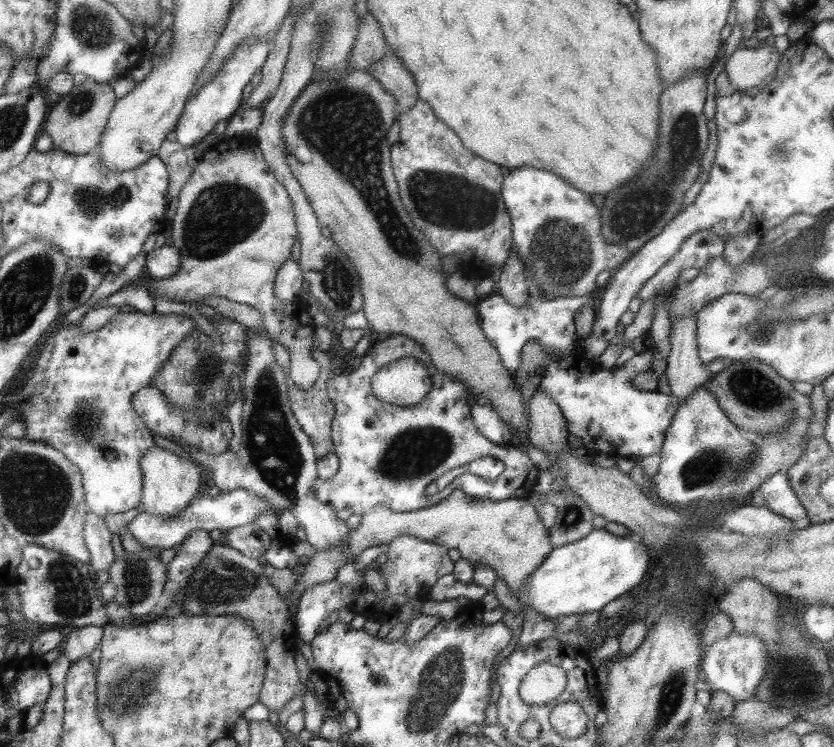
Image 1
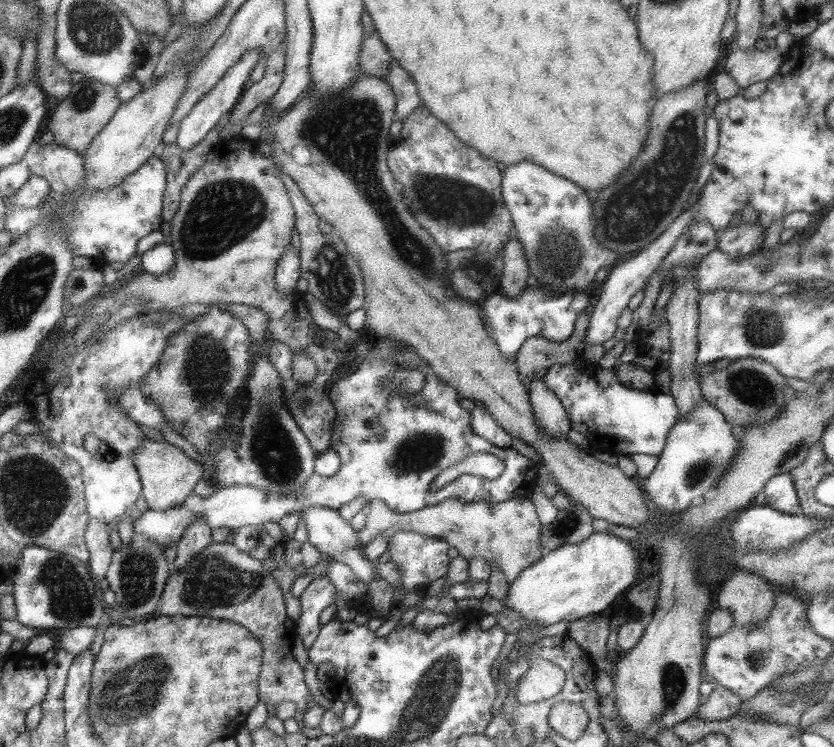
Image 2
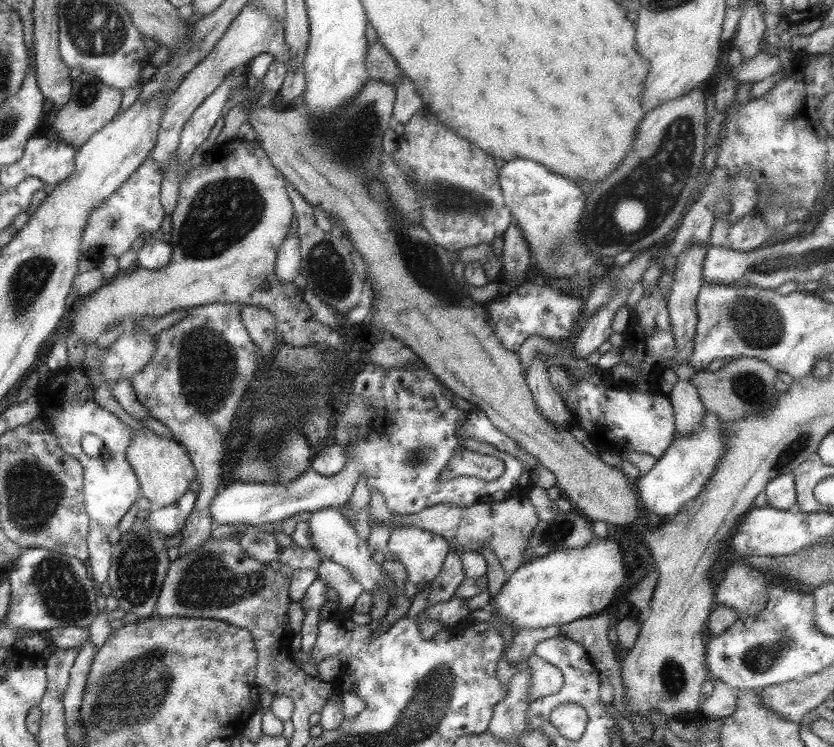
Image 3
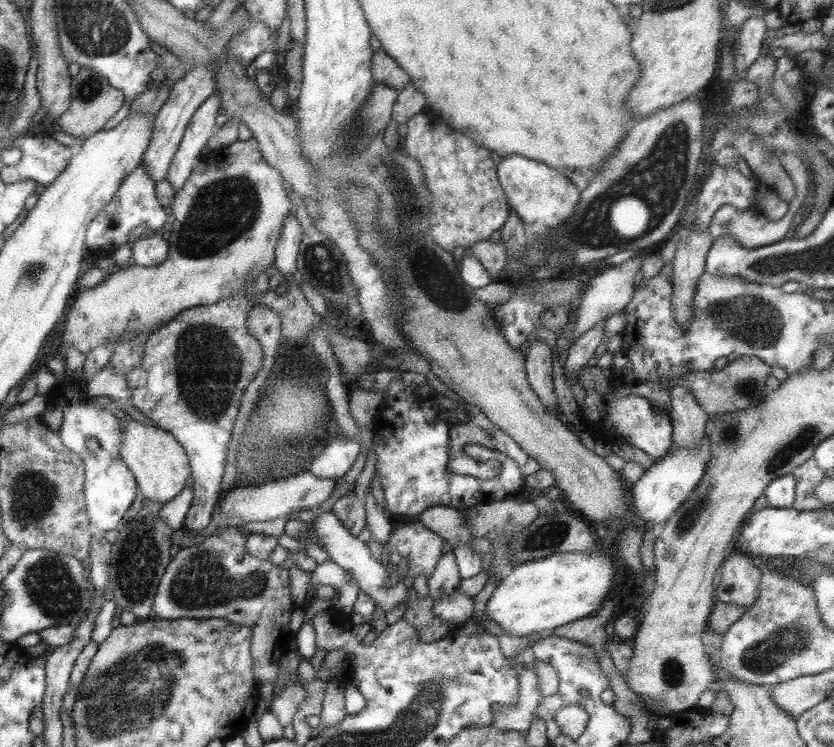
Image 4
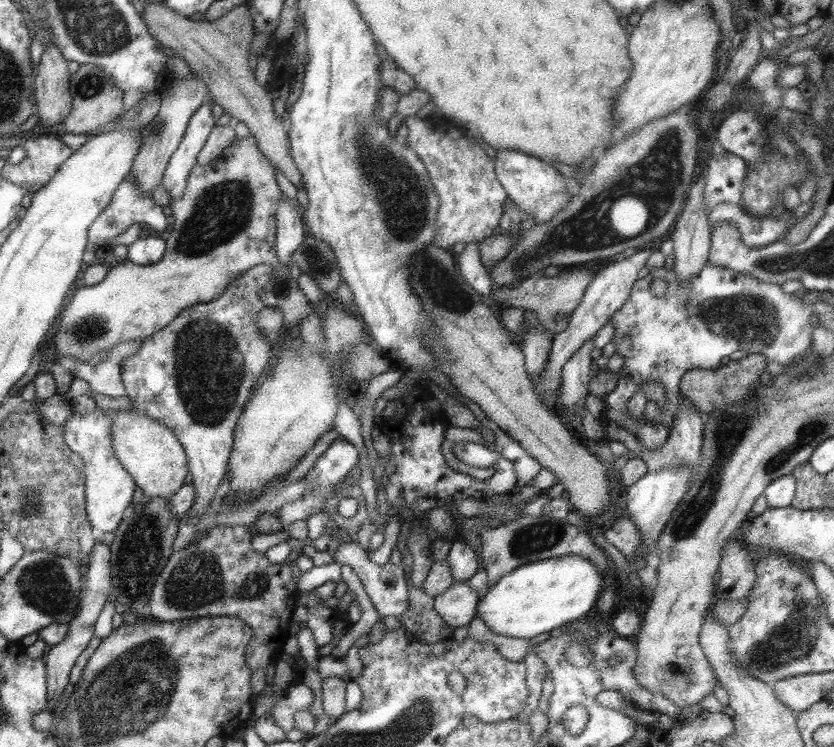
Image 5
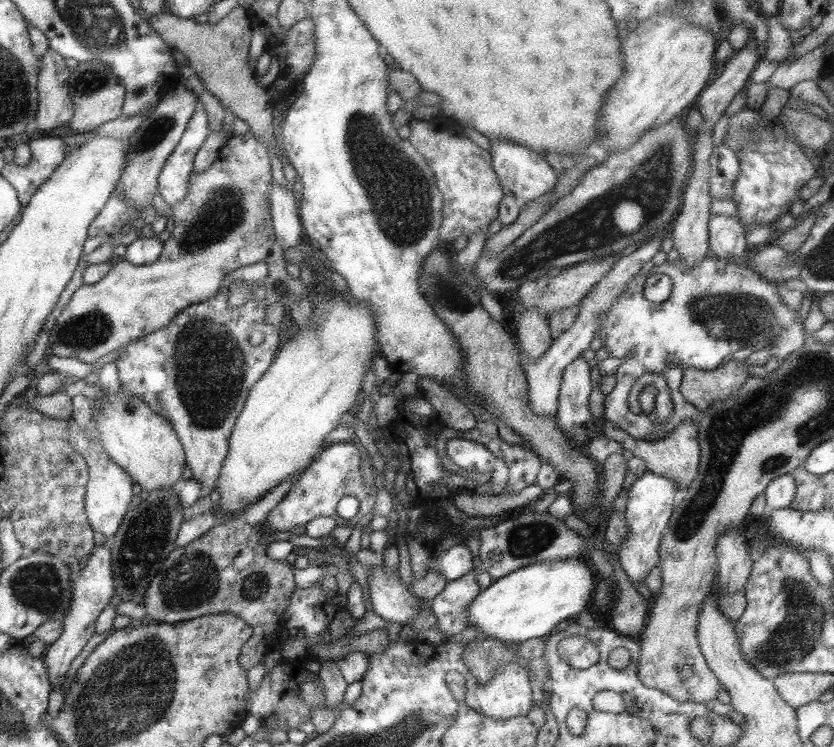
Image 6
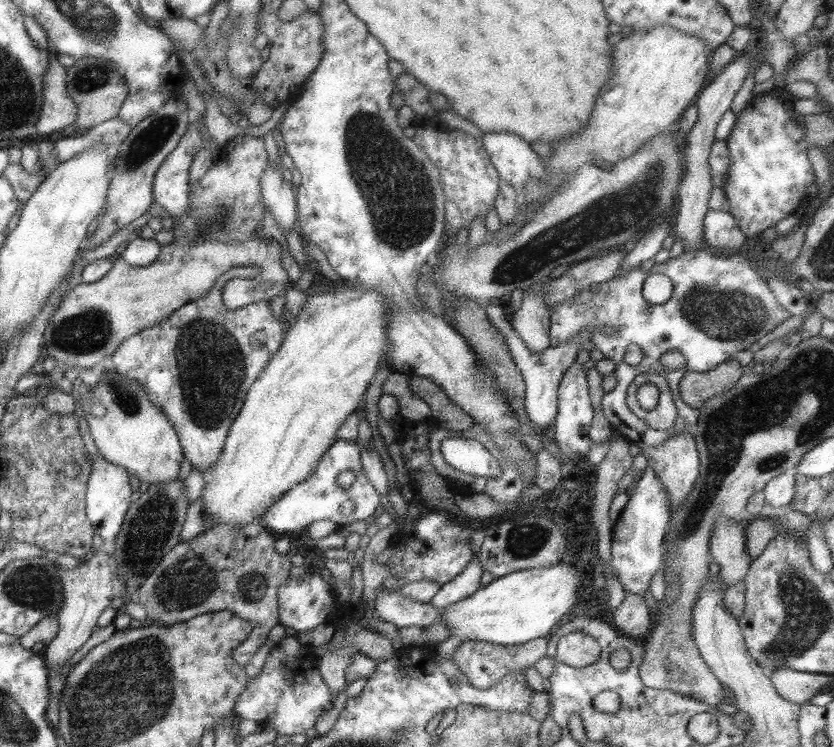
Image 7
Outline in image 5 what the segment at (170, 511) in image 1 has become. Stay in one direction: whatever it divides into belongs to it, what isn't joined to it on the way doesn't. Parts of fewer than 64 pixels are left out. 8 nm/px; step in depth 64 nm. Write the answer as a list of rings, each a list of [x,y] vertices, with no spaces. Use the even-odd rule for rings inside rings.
[[[107,412],[109,414],[109,420],[111,420],[111,450],[115,452],[119,464],[123,464],[123,468],[127,470],[127,474],[133,478],[135,486],[143,492],[143,498],[149,500],[149,498],[171,498],[175,496],[175,492],[179,492],[179,488],[185,484],[183,478],[187,476],[189,468],[187,468],[187,456],[183,452],[183,446],[179,444],[179,440],[175,438],[175,434],[159,424],[157,420],[145,416],[143,412]]]

